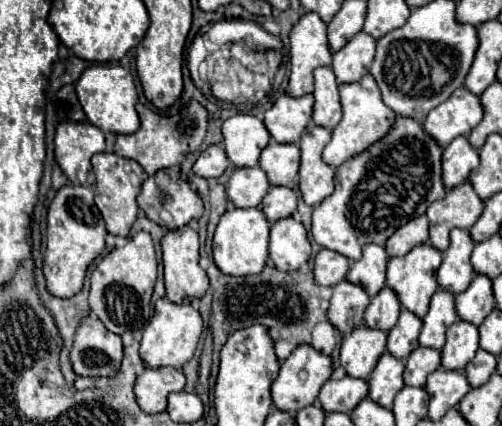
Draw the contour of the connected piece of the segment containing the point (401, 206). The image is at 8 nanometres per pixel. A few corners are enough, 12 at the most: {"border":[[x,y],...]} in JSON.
{"border":[[397,116],[337,168],[313,240],[359,260],[445,198],[443,146]]}

